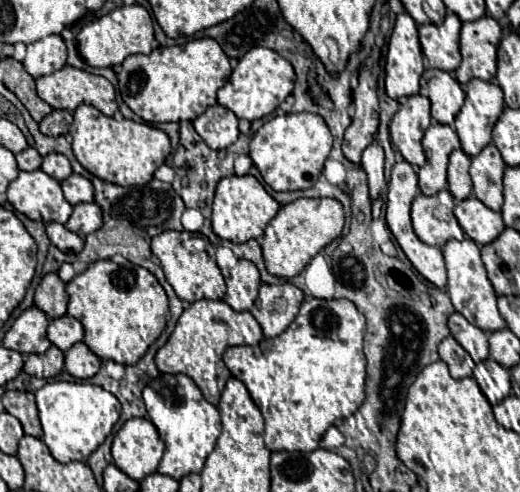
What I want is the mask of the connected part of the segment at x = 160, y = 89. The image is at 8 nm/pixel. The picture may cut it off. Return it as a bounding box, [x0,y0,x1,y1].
[118,37,230,123]

